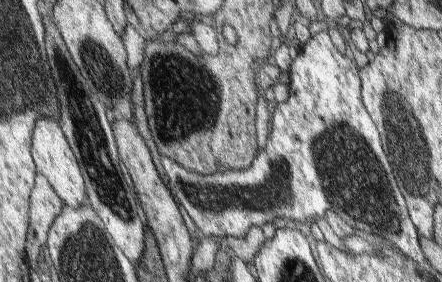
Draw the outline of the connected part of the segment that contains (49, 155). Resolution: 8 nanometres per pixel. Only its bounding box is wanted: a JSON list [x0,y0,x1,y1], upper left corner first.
[31,117,89,208]

